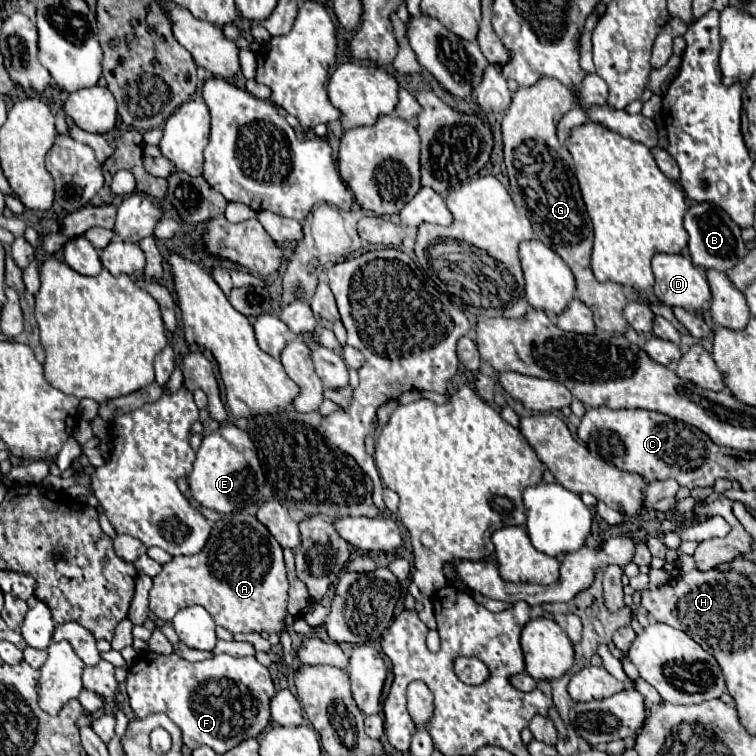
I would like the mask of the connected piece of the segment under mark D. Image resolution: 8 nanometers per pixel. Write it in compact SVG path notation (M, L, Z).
M655 254L651 266L655 274L653 292L663 304L697 312L711 300L705 272L693 266L687 256Z

